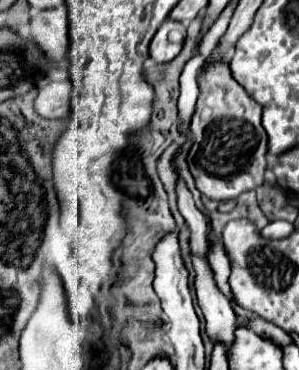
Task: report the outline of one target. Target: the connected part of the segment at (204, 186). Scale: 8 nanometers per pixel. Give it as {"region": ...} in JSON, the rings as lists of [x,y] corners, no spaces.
{"region":[[[211,62],[209,66],[203,66],[197,76],[199,84],[199,98],[195,104],[195,112],[191,118],[191,134],[193,134],[193,146],[187,154],[187,166],[189,172],[195,178],[197,190],[211,198],[211,200],[229,200],[239,196],[241,192],[255,190],[263,184],[263,172],[267,168],[267,134],[261,126],[261,106],[247,94],[247,90],[235,82],[231,76],[229,64],[225,62]]]}

